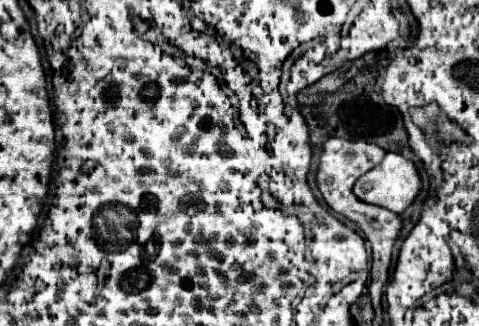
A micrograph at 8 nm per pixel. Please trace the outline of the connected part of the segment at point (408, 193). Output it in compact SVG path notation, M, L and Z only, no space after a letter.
M389 152L379 164L377 168L369 170L367 174L363 174L355 186L353 186L353 192L363 200L363 202L369 202L369 204L375 204L375 206L383 206L387 210L393 210L397 214L405 212L413 202L415 198L419 196L423 188L423 182L421 182L421 176L417 172L417 166L403 158L399 152Z

